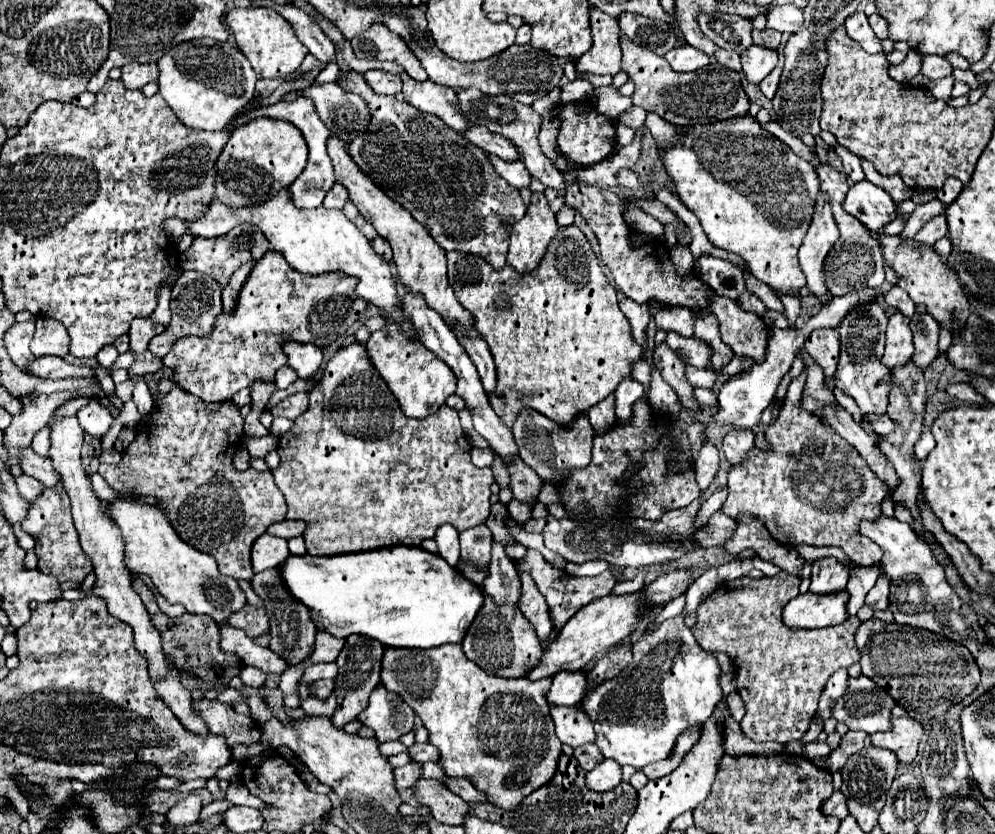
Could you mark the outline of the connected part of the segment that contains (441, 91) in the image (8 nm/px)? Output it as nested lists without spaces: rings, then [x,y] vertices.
[[[399,74],[399,76],[403,80],[405,102],[419,108],[421,112],[441,118],[447,126],[451,126],[459,134],[467,132],[471,122],[459,110],[459,98],[453,88],[435,84],[431,80],[417,82],[417,80],[411,80],[407,74]]]

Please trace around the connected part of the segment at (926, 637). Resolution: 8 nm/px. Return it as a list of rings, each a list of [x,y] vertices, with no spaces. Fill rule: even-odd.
[[[871,618],[857,628],[855,642],[861,652],[861,672],[891,692],[897,704],[915,720],[931,720],[945,714],[979,684],[979,668],[971,652],[945,636]]]

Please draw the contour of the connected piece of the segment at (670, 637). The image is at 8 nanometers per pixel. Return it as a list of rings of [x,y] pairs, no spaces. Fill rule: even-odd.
[[[711,568],[711,572],[703,572],[703,576],[699,576],[699,580],[693,584],[693,588],[687,590],[685,612],[675,616],[675,618],[665,620],[653,634],[641,636],[641,640],[631,650],[633,652],[633,662],[629,662],[629,666],[619,676],[615,676],[611,680],[605,680],[603,684],[593,686],[587,692],[587,696],[583,698],[581,708],[593,720],[595,734],[597,734],[595,746],[601,750],[601,754],[605,758],[613,758],[619,764],[635,766],[637,770],[641,770],[649,762],[663,760],[671,754],[677,734],[681,730],[689,728],[691,724],[705,722],[707,718],[711,718],[715,706],[719,704],[719,700],[723,700],[723,692],[721,692],[721,686],[719,686],[721,666],[719,666],[719,662],[713,654],[705,652],[699,646],[699,642],[695,640],[695,636],[691,634],[691,630],[685,624],[685,616],[695,612],[697,604],[705,596],[709,596],[717,586],[719,586],[717,568]]]

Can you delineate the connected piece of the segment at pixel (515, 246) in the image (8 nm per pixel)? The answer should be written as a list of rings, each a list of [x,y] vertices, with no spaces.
[[[533,192],[527,214],[517,222],[507,224],[507,230],[509,230],[507,264],[511,264],[521,274],[535,270],[535,266],[539,264],[547,250],[549,240],[557,232],[557,220],[549,208],[545,194]]]

